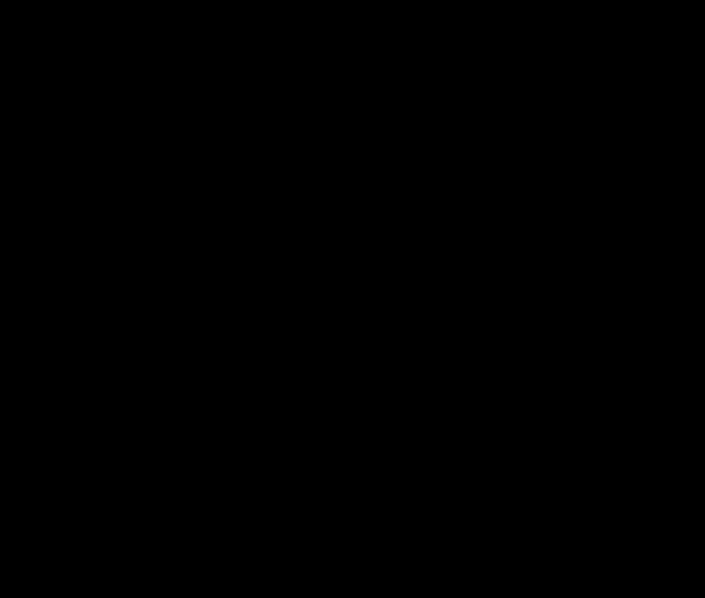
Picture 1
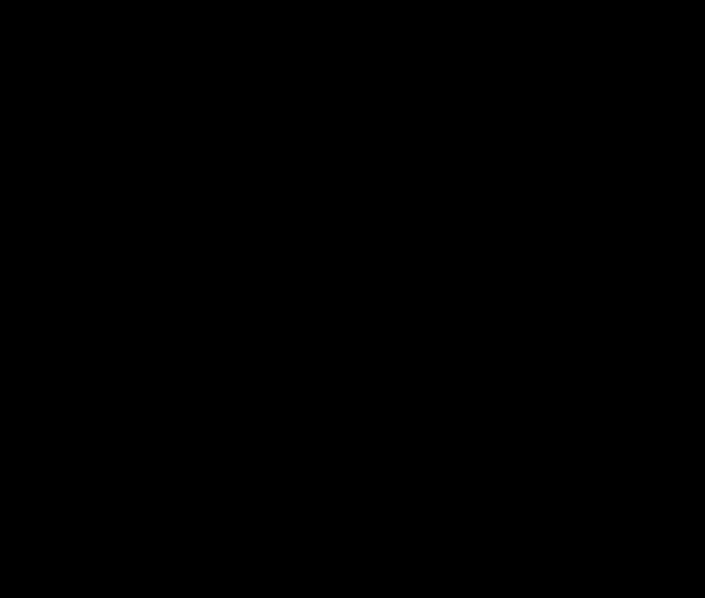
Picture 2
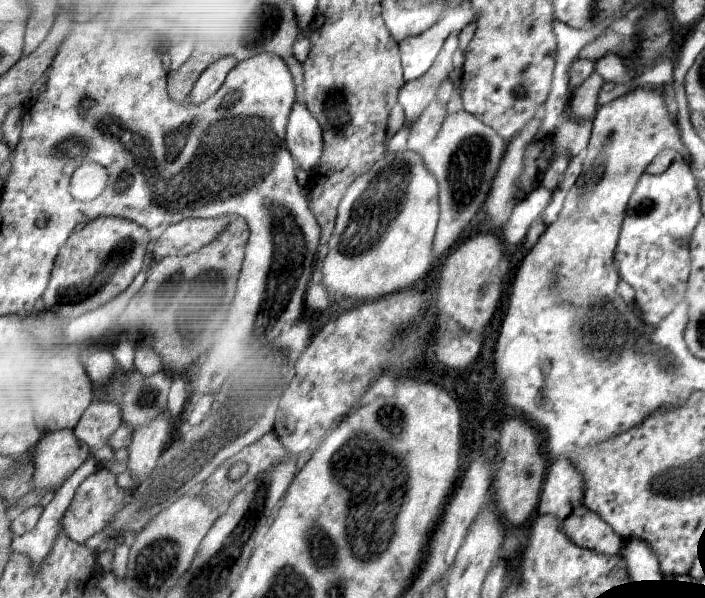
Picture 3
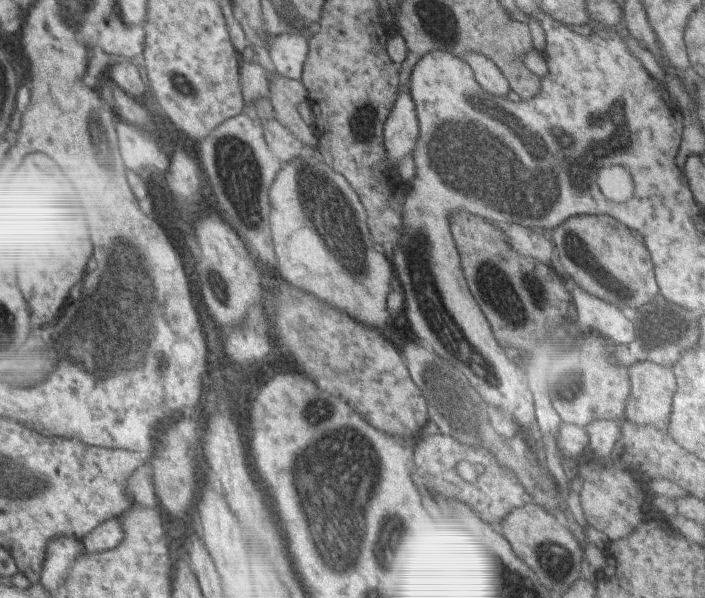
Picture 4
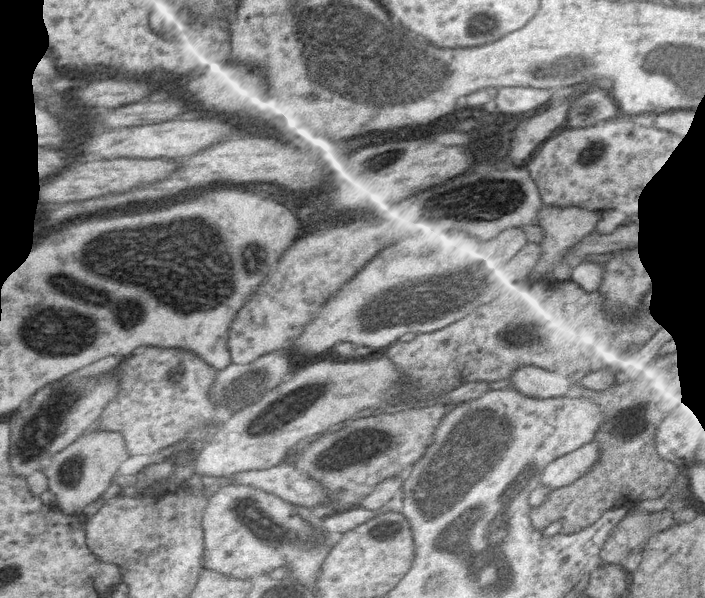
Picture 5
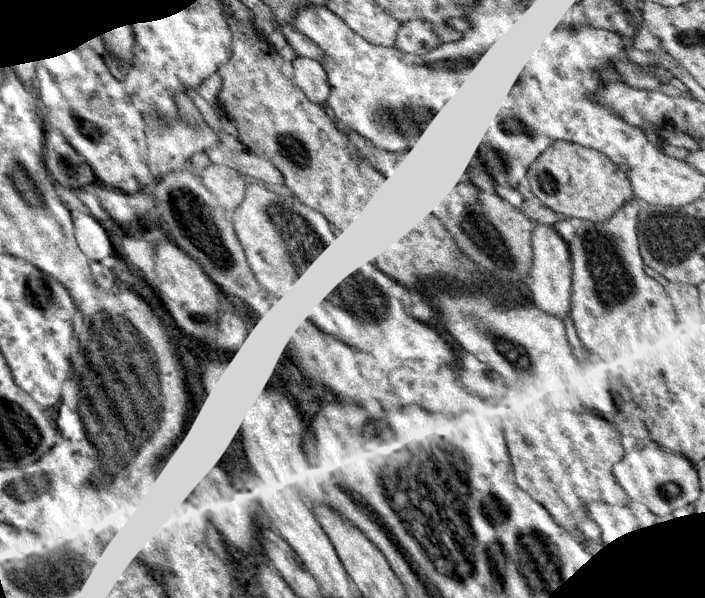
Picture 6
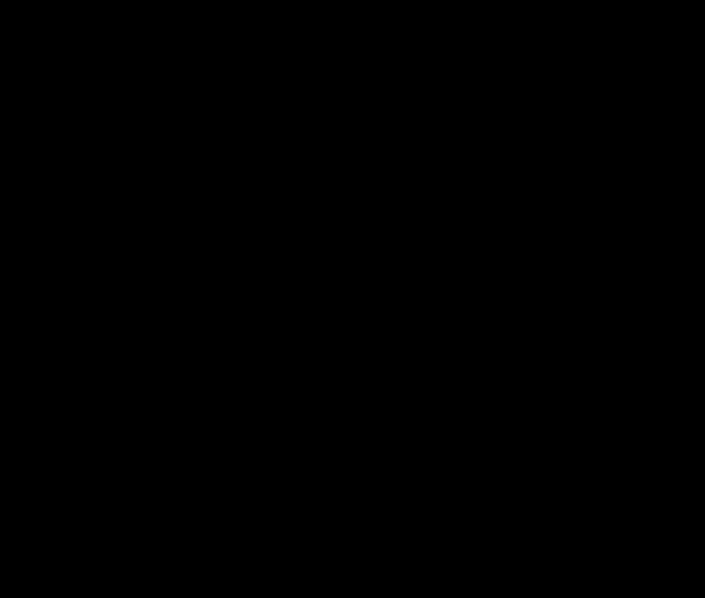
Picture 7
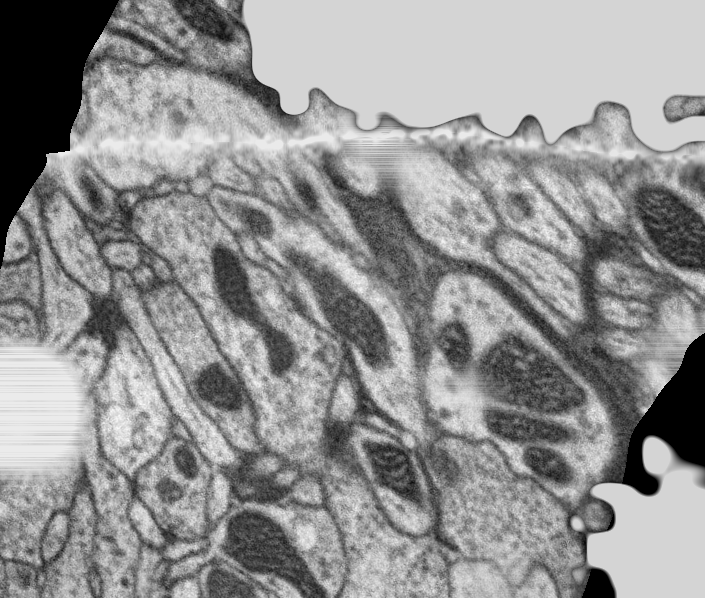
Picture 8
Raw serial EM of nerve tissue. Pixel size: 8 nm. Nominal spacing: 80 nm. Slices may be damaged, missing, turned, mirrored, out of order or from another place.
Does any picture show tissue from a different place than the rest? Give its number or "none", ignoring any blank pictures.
none

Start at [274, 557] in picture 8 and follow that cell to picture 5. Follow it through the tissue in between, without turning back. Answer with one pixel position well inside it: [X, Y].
[245, 529]

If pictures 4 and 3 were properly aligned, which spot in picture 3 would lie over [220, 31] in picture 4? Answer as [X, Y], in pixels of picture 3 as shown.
[484, 31]

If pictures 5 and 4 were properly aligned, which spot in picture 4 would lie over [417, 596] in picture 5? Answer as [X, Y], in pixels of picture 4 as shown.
[633, 198]

